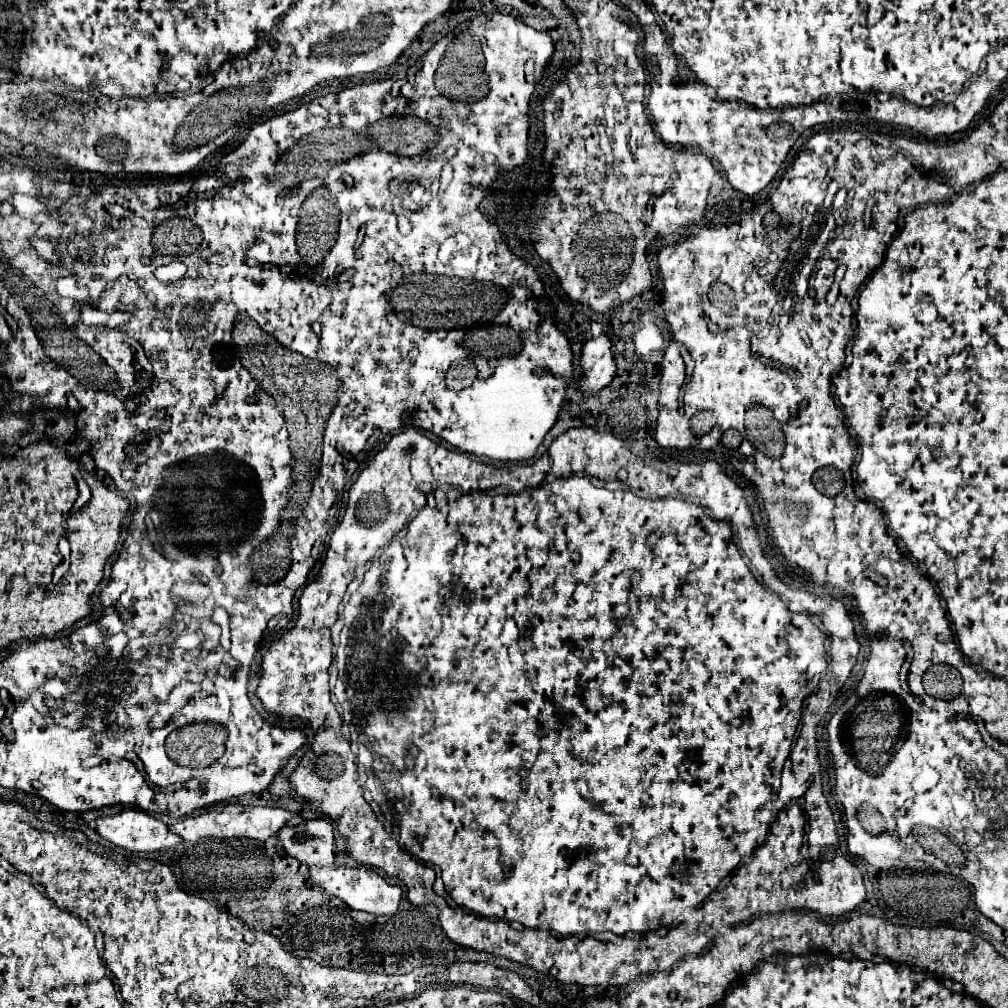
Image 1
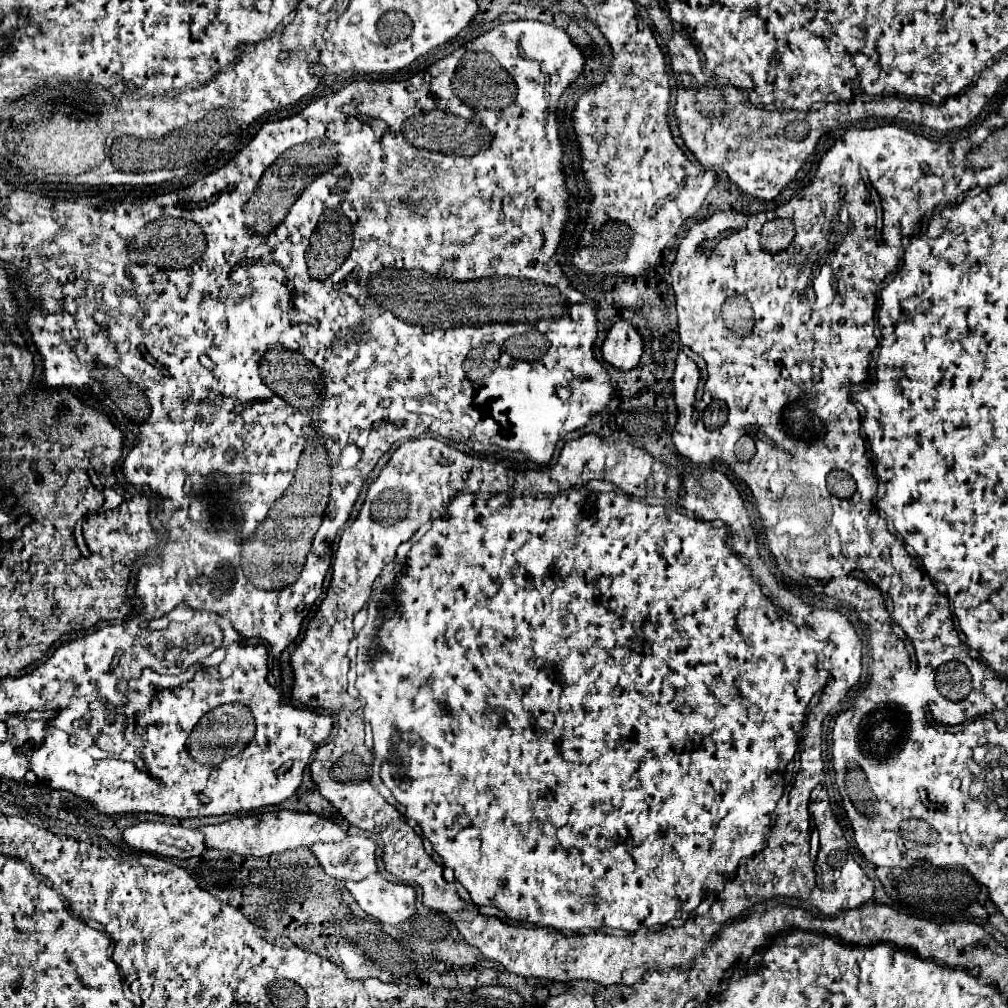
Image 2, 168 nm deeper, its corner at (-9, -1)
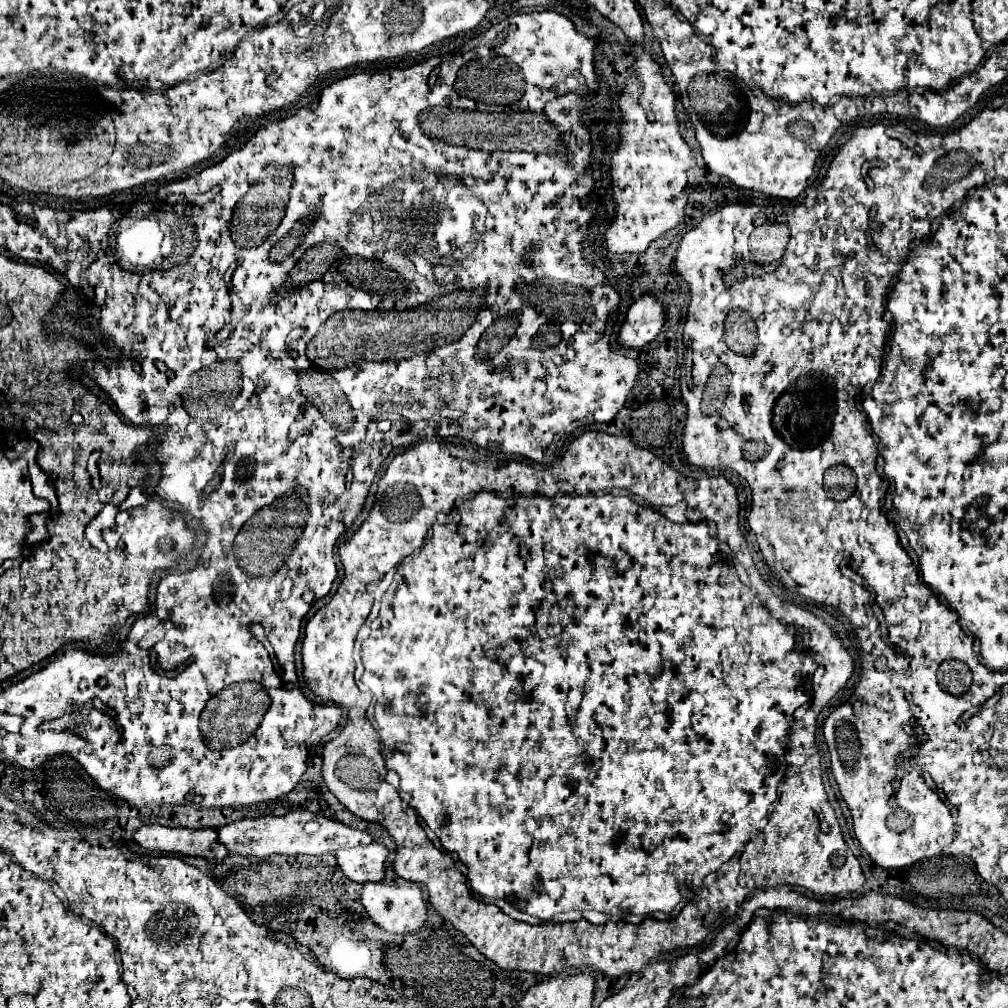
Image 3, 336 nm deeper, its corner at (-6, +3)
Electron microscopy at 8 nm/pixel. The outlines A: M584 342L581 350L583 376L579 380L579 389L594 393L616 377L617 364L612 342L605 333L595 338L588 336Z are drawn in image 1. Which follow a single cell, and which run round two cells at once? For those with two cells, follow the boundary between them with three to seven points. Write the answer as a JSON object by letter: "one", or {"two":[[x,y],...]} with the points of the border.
{"A":"one"}

